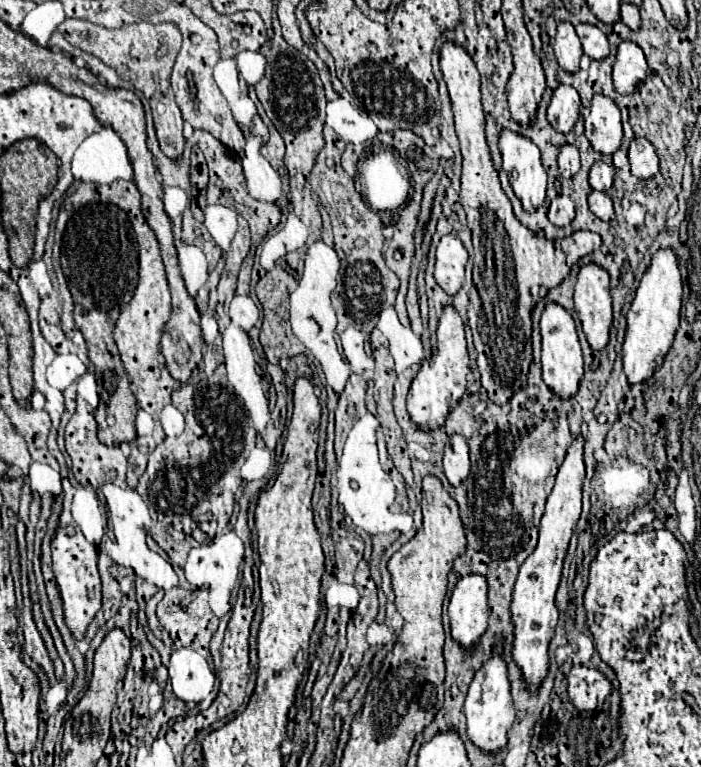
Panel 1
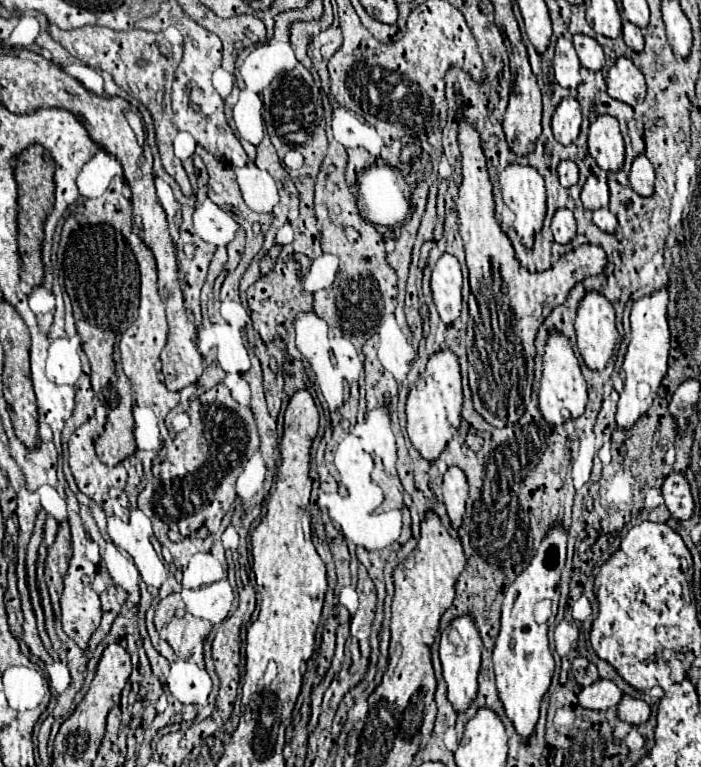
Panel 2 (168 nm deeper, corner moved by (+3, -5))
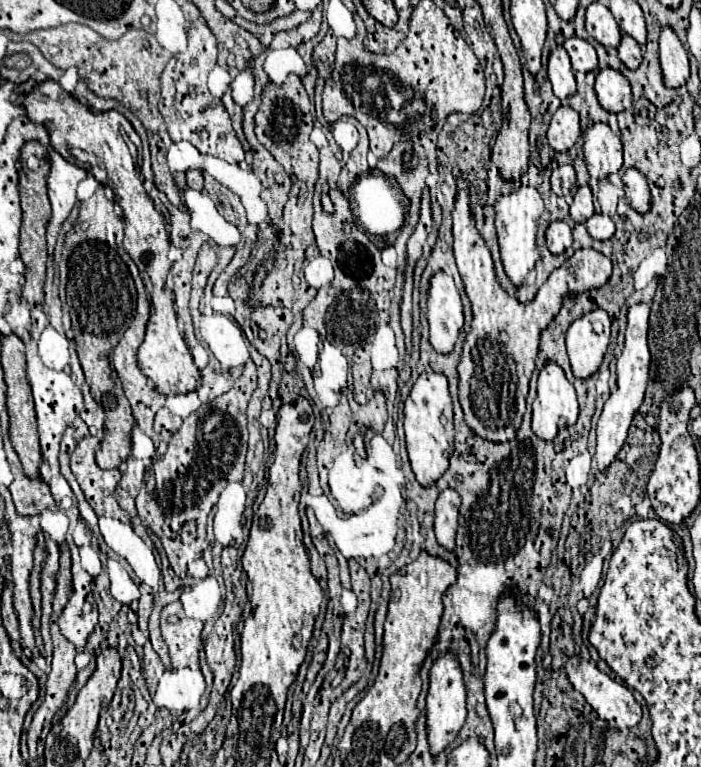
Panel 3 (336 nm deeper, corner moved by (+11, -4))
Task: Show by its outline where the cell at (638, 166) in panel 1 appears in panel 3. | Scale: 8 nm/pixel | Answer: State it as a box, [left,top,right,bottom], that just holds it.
[622,168,650,212]

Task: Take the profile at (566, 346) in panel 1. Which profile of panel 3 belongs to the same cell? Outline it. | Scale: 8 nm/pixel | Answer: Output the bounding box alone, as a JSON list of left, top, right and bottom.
[532,362,578,440]

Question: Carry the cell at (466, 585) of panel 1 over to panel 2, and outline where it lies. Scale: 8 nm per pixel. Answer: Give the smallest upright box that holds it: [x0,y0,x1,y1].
[440,615,482,711]

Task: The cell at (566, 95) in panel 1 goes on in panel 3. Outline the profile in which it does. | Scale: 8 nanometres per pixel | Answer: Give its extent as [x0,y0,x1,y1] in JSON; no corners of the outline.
[548,106,580,152]

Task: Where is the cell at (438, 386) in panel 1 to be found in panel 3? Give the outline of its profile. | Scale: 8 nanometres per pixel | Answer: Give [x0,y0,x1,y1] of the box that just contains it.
[404,372,454,486]

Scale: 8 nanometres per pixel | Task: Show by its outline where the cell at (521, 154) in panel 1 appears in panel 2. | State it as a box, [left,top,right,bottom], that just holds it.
[500,165,546,251]

